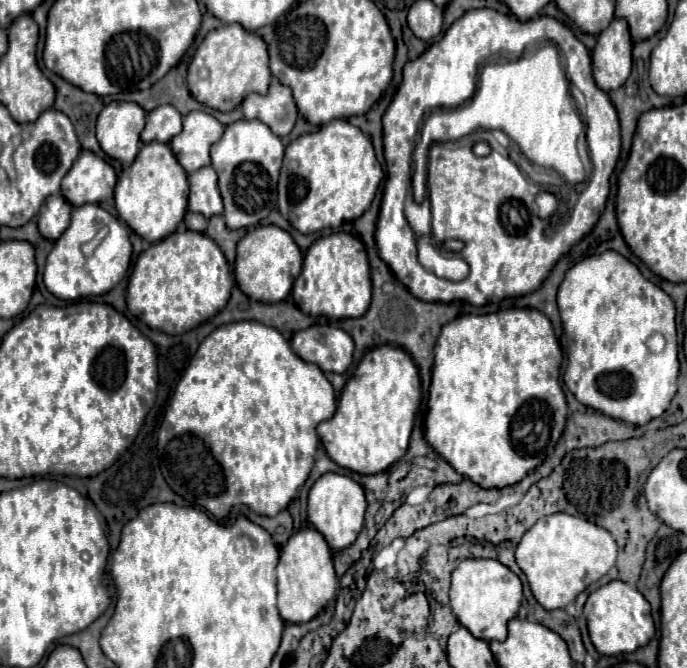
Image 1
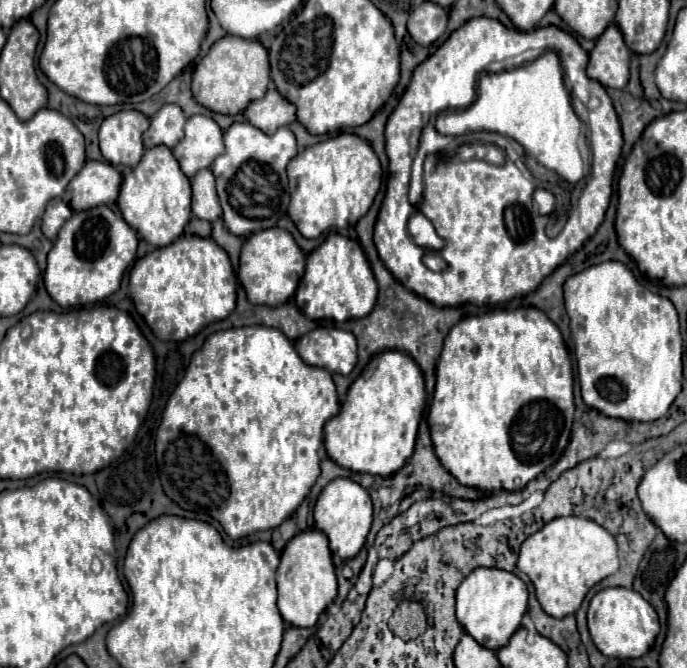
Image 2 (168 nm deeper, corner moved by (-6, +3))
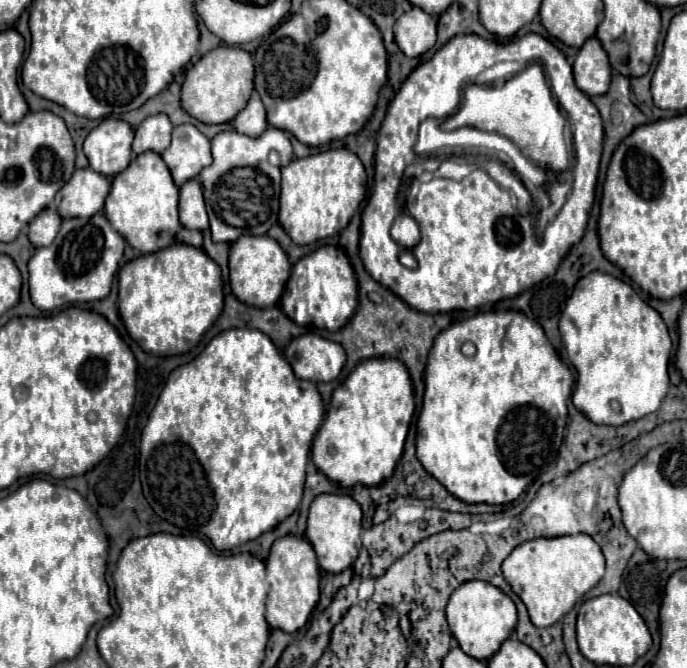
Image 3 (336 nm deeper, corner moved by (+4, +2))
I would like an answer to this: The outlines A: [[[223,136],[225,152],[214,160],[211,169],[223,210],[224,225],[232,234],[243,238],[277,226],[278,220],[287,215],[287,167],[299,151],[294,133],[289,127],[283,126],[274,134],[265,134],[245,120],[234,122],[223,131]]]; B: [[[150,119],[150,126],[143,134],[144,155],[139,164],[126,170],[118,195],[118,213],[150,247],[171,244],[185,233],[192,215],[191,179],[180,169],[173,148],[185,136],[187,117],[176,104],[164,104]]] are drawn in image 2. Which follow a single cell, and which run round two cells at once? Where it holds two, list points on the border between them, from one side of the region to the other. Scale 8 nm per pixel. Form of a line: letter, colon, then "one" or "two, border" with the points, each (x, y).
A: one
B: two, border (145, 149), (158, 144), (172, 149)

